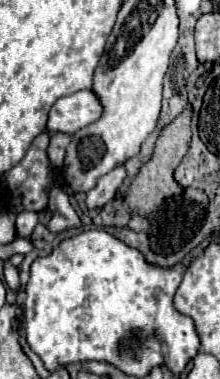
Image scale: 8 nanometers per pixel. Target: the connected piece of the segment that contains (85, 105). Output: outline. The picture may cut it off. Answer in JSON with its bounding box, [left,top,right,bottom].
[47,90,103,134]

